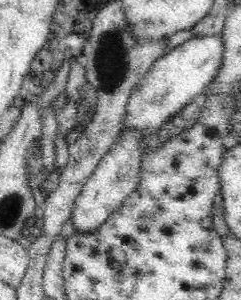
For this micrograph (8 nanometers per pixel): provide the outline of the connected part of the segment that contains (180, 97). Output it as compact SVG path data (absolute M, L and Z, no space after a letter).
M193 35L183 44L163 53L131 90L122 127L141 132L143 139L151 133L156 133L171 116L175 116L183 107L193 102L196 96L205 92L218 74L223 60L222 54L221 36L214 35Z

